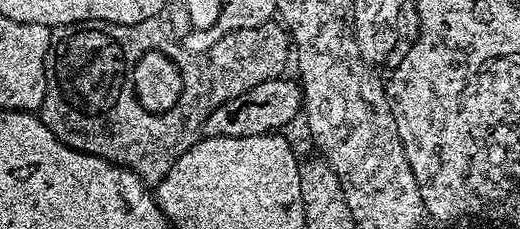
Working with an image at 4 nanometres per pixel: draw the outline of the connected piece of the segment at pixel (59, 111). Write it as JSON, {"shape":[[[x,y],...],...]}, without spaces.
{"shape":[[[93,19],[81,23],[66,23],[64,27],[54,28],[51,36],[51,48],[47,54],[45,101],[40,105],[37,114],[39,118],[43,120],[44,125],[49,128],[66,147],[72,147],[75,151],[83,151],[86,155],[96,155],[105,161],[117,164],[119,167],[129,169],[148,185],[157,184],[163,180],[165,173],[169,173],[169,169],[173,169],[177,157],[181,157],[181,153],[187,152],[195,142],[199,141],[206,119],[204,119],[203,115],[197,115],[197,111],[183,111],[183,107],[177,106],[179,99],[171,100],[171,103],[167,103],[167,107],[147,107],[147,103],[143,103],[143,99],[139,99],[139,86],[130,81],[122,81],[115,77],[116,73],[117,59],[113,58],[113,23],[102,23],[101,21]]]}

